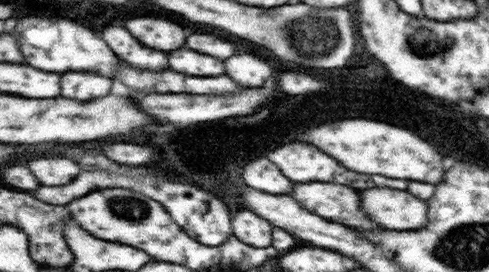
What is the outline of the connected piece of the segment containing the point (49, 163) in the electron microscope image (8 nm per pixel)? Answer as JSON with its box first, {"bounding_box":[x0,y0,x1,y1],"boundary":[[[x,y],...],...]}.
{"bounding_box":[28,156,84,186],"boundary":[[[64,156],[36,158],[36,160],[28,162],[28,166],[40,178],[40,182],[46,184],[46,186],[66,186],[66,184],[72,184],[84,172],[82,164],[78,164],[72,158],[64,158]]]}

